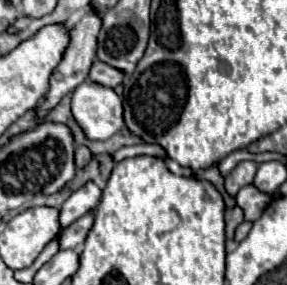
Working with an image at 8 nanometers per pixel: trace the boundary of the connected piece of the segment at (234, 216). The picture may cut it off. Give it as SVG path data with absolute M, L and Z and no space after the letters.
M239 207L227 211L225 215L225 223L227 223L227 239L233 239L233 233L237 229L239 223L243 223L243 211Z

